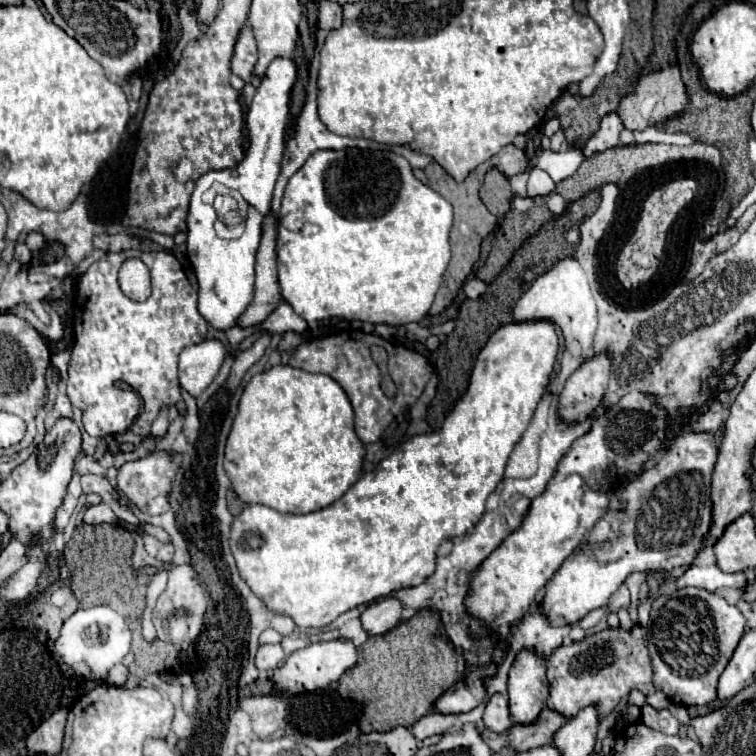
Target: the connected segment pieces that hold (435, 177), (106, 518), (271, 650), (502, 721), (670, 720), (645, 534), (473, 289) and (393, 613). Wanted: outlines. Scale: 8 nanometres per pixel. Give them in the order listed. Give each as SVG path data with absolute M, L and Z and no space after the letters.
M513 144L505 146L505 148L503 148L501 152L497 152L493 158L489 158L489 160L483 162L481 166L477 166L477 168L469 174L469 178L465 178L463 182L455 182L437 162L431 162L431 164L425 168L427 184L433 186L433 190L437 190L443 198L447 198L447 200L453 204L453 208L455 208L455 222L453 222L453 230L451 230L451 252L453 252L453 256L451 256L451 262L449 262L449 268L447 268L447 270L449 270L451 278L453 278L457 284L463 284L465 278L471 274L473 264L479 260L479 246L481 246L483 238L497 226L497 218L493 218L493 214L487 212L487 208L483 206L483 202L481 202L479 196L477 196L485 172L487 172L489 168L493 168L495 162L513 162L511 168L509 168L509 170L513 170L513 172L509 172L509 170L505 168L505 174L513 174L513 176L519 174L519 172L523 172L523 170L527 168L525 152L519 150L519 148L515 148Z
M99 502L95 506L89 506L85 510L85 516L83 516L83 522L87 524L101 524L101 522L117 522L117 516L113 514L113 510L109 508L109 504L105 502Z
M263 644L259 646L257 650L257 656L255 656L255 666L263 672L269 672L269 670L275 670L279 666L283 666L285 662L285 652L281 648L281 644Z
M493 694L487 702L485 714L483 714L483 722L489 730L493 732L505 732L507 728L511 728L511 714L509 714L509 702L507 702L507 694Z
M649 704L641 706L641 722L653 730L659 730L663 734L677 734L679 722L669 710L655 710Z
M685 430L653 468L623 486L621 510L607 510L587 540L547 582L541 608L553 624L571 624L595 608L607 606L609 596L631 572L669 572L693 564L711 528L711 474L717 452L717 440L711 432Z
M471 278L471 280L465 282L463 292L465 292L469 298L479 298L479 296L485 292L485 288L487 288L487 284L485 284L483 280L479 280L479 278Z
M383 598L379 602L373 602L367 606L367 610L361 614L361 622L367 634L385 634L393 630L401 622L403 604L397 598Z

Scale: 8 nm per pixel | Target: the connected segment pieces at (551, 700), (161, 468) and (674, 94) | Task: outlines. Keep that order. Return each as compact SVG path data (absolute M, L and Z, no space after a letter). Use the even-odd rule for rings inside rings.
M633 626L631 632L623 628L605 628L581 642L559 646L545 664L549 680L547 706L567 718L573 718L581 708L589 704L595 704L599 718L603 718L613 708L617 708L617 704L627 698L631 690L637 688L647 696L655 692L651 682L651 660L645 646L645 630L641 626Z
M153 452L151 456L145 456L135 462L127 462L121 466L121 472L117 474L117 484L121 492L127 494L127 498L147 514L163 514L169 508L169 490L171 490L171 480L175 476L175 470L181 462L181 456L177 454L175 458L167 452Z
M669 66L665 70L651 72L643 78L639 78L635 92L621 100L617 114L621 116L627 130L645 130L649 126L655 126L655 124L679 114L685 106L687 106L687 94L685 94L685 84L679 76L679 68Z

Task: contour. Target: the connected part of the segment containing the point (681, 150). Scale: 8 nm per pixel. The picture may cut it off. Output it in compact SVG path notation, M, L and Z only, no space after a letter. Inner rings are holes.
M693 142L691 146L669 146L669 144L635 144L635 146L617 146L617 148L611 148L611 150L605 150L605 152L597 152L593 154L591 158L587 158L577 174L573 174L569 180L565 180L563 184L557 186L557 192L565 194L565 198L569 202L581 198L583 194L587 194L589 190L593 188L601 188L605 184L617 184L619 188L623 188L631 176L635 176L639 170L647 170L647 168L653 168L653 166L661 166L665 162L671 162L671 160L703 160L703 162L709 162L713 164L715 168L721 166L721 150L713 144L703 144L703 142Z

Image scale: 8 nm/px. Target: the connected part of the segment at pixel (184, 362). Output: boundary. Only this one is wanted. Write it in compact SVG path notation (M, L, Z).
M203 340L201 344L187 346L179 356L179 384L183 390L187 390L193 398L197 398L217 376L221 364L225 358L225 348L219 340Z

